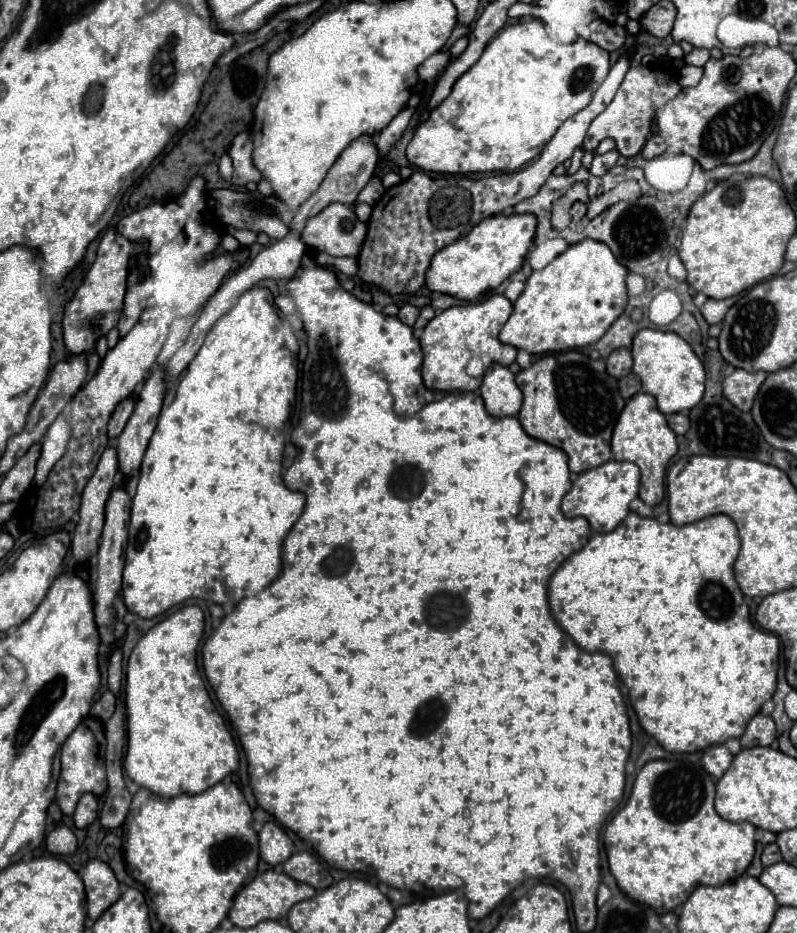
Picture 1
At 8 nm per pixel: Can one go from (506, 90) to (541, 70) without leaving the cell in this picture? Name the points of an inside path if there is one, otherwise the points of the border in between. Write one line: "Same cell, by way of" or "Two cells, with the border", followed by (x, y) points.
Same cell, by way of (530, 81)

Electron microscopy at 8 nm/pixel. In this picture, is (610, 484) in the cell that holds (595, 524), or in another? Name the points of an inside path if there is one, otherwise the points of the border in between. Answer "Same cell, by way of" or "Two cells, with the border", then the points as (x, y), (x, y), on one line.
Same cell, by way of (593, 521), (607, 508)

